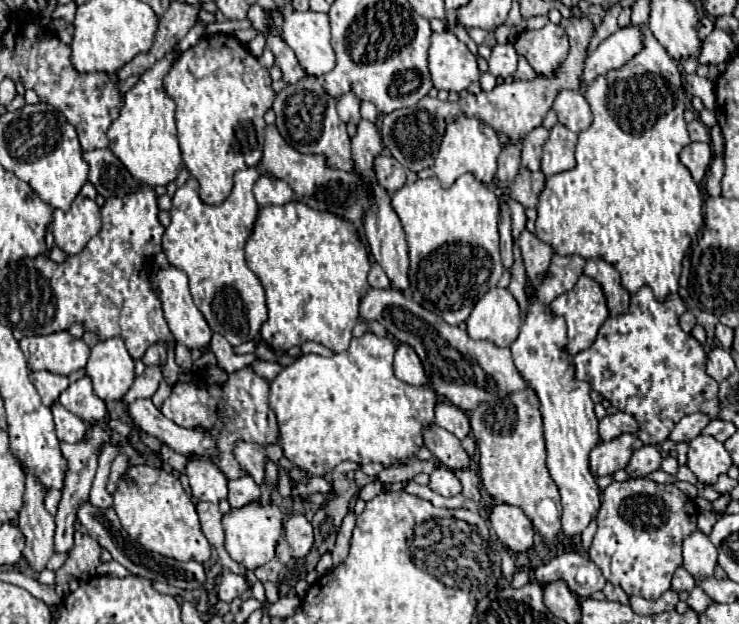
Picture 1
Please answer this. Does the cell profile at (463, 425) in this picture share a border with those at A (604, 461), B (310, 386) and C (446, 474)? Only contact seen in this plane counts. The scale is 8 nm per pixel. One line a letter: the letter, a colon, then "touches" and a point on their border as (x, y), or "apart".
A: apart
B: touches (434, 411)
C: apart

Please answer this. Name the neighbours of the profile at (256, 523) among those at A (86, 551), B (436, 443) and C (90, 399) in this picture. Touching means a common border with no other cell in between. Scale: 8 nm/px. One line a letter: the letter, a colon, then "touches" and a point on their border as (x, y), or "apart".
A: apart
B: apart
C: apart

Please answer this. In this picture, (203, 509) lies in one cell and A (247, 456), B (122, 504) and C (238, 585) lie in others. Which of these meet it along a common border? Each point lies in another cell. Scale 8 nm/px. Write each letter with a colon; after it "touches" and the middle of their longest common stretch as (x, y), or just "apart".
A: apart
B: touches (203, 531)
C: touches (233, 572)

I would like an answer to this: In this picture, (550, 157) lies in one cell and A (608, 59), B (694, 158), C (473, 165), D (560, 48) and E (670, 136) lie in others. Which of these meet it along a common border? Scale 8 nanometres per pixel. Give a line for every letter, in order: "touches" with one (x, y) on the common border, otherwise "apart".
A: apart
B: apart
C: apart
D: apart
E: touches (574, 158)

